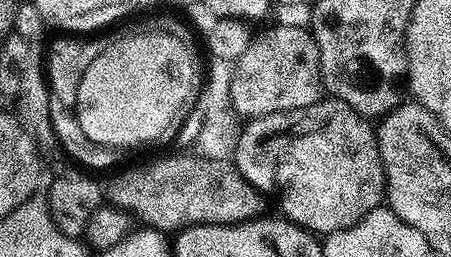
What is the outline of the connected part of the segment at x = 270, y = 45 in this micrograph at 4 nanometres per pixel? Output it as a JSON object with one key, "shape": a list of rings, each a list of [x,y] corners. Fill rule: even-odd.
{"shape":[[[272,26],[253,37],[250,48],[242,52],[240,61],[235,63],[233,83],[230,84],[231,109],[237,110],[244,120],[261,118],[274,112],[286,112],[306,108],[310,104],[319,102],[322,97],[322,83],[320,81],[320,57],[316,41],[307,29],[300,26]]]}

